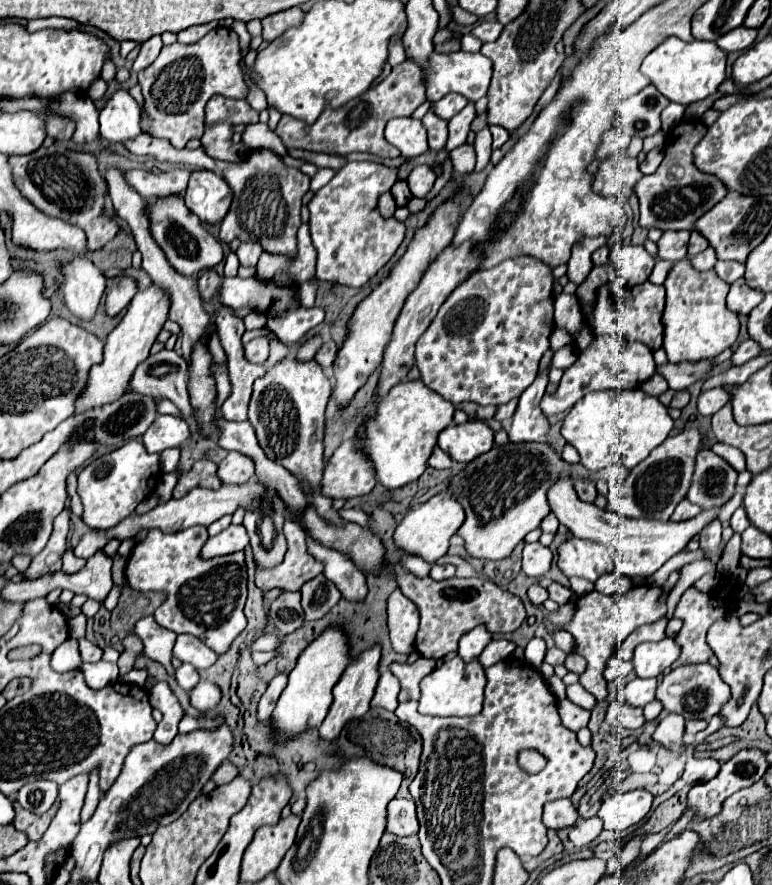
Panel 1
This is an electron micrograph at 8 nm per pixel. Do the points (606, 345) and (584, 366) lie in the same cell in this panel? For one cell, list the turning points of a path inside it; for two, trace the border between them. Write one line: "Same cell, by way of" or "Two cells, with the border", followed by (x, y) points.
Same cell, by way of (594, 354)

